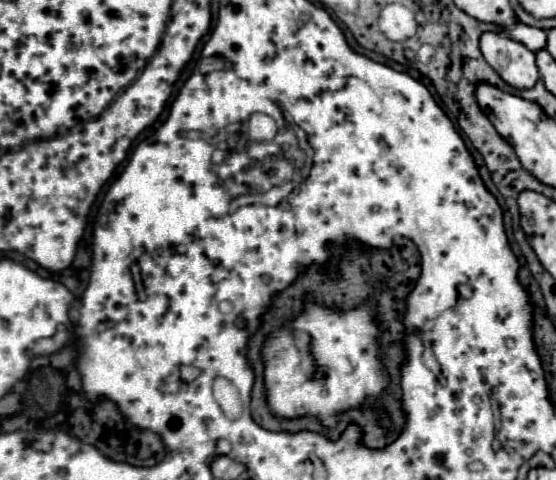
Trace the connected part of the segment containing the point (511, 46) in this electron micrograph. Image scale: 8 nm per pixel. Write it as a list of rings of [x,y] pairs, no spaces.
[[[501,32],[481,34],[481,52],[489,66],[513,88],[533,88],[539,80],[535,54]]]

